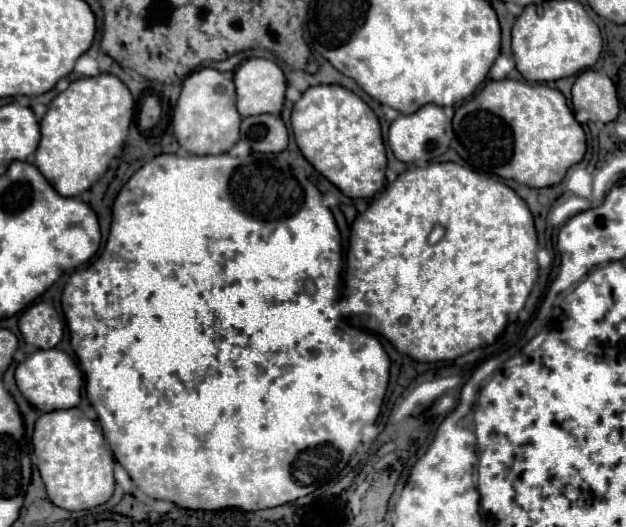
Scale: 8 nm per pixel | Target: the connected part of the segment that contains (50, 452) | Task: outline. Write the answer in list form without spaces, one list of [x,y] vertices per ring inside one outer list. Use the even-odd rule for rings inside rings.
[[[61,409],[43,413],[33,431],[33,453],[39,459],[39,473],[45,483],[49,499],[67,511],[93,509],[111,499],[113,479],[113,451],[105,447],[105,437],[99,425],[87,419],[81,409]]]

